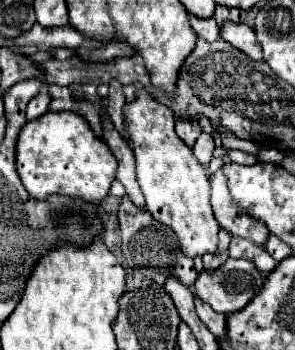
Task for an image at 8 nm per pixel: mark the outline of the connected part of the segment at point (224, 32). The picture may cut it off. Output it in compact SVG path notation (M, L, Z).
M225 20L225 24L221 26L221 38L225 42L229 42L231 46L235 46L237 50L249 54L249 58L253 60L263 60L263 54L261 54L261 46L255 38L255 32L251 26L243 24L243 22L231 22L231 20Z

